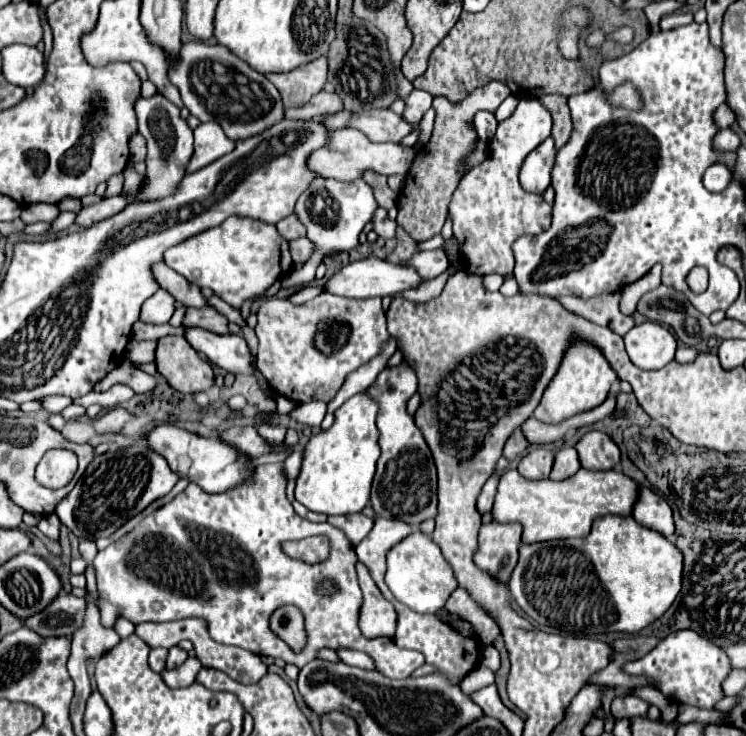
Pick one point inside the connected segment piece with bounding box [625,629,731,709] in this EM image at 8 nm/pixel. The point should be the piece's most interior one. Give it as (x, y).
(687, 668)

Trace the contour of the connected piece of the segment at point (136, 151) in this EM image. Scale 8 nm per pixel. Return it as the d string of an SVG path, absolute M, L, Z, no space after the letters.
M133 133L129 137L129 153L131 153L131 161L143 161L147 147L145 147L145 139L139 133Z

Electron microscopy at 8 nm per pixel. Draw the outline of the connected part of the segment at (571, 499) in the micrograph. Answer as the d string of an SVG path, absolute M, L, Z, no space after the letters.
M507 469L497 485L493 503L493 521L497 523L521 523L523 543L585 537L591 529L591 521L599 515L631 515L633 501L637 499L639 485L617 471L587 471L579 469L565 481L531 481L519 475L517 469Z

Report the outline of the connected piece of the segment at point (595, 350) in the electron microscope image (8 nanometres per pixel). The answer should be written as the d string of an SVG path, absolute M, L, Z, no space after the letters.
M571 339L559 369L551 379L551 383L547 385L543 399L533 415L543 423L561 423L575 413L589 411L605 401L609 387L615 379L617 379L617 373L613 373L613 369L609 367L609 361L605 359L605 355L597 345L591 345L589 341L581 341L581 339Z

